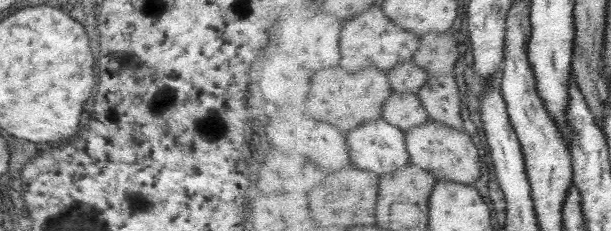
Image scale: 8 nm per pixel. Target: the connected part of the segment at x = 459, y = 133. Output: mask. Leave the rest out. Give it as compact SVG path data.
M430 119L424 125L406 130L406 137L412 163L431 171L438 179L456 180L465 184L474 184L480 179L482 175L480 151L468 132Z

